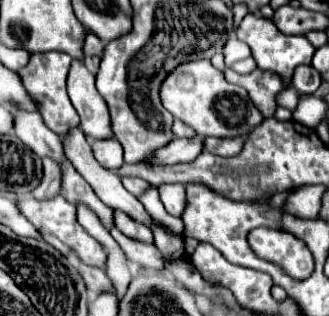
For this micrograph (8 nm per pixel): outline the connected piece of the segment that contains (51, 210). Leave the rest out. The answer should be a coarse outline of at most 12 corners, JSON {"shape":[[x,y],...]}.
{"shape":[[58,194],[18,200],[20,212],[60,254],[106,266],[108,254]]}

